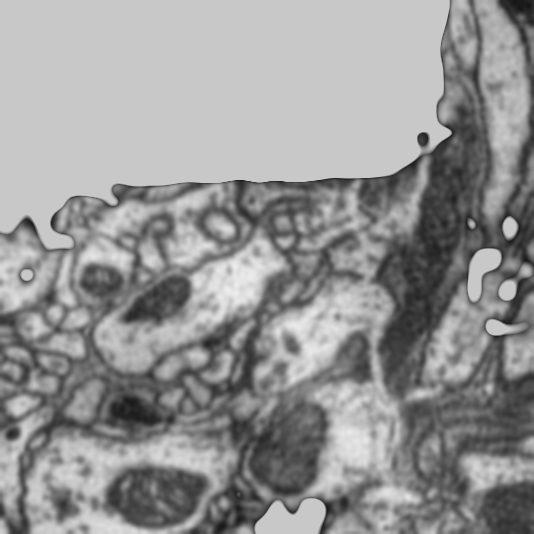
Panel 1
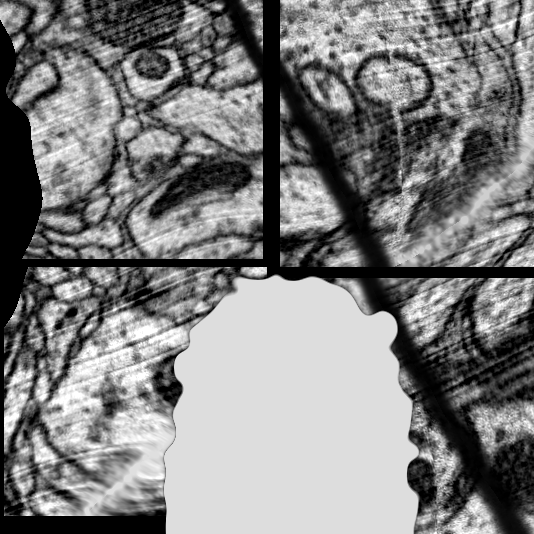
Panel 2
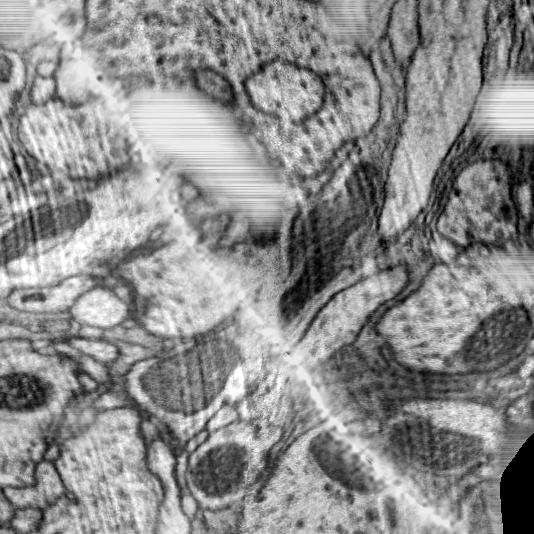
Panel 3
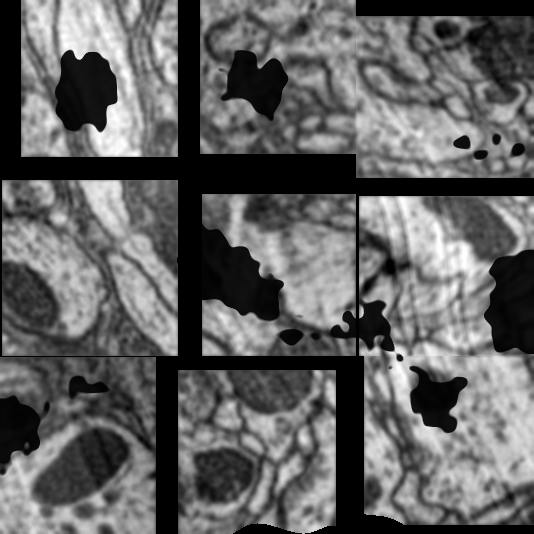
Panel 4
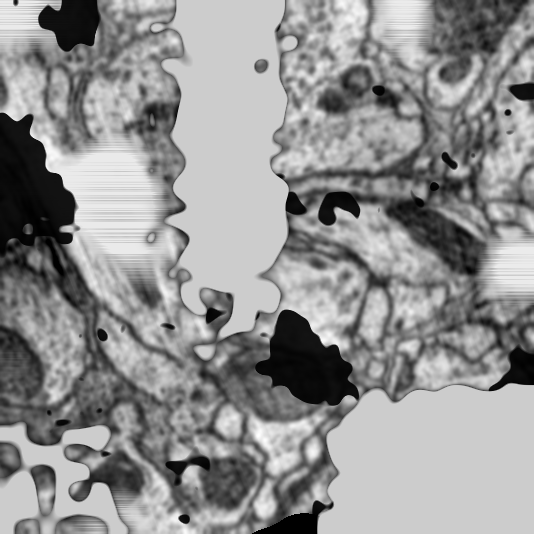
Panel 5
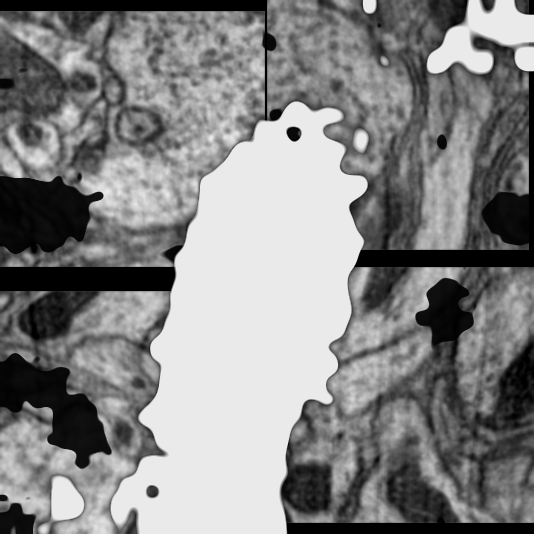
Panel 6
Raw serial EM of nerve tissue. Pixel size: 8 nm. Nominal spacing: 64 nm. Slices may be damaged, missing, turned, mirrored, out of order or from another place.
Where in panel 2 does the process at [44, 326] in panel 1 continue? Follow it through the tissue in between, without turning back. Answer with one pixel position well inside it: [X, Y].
[63, 221]

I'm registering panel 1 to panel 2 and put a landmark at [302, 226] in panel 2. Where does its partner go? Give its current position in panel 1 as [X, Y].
[227, 312]

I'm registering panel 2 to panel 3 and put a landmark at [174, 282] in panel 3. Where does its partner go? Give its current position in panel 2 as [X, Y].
[342, 259]

